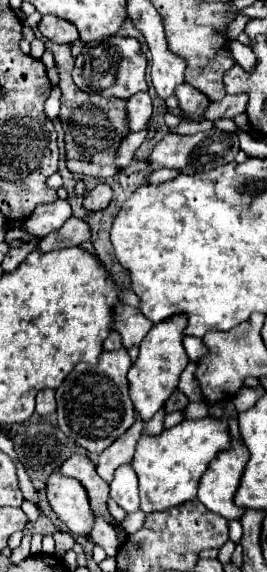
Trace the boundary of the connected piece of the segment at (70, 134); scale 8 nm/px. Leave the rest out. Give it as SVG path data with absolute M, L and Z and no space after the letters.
M32 28L36 38L44 42L46 50L52 52L58 76L60 76L60 90L62 90L62 108L60 108L60 122L64 128L64 140L66 140L66 162L68 168L76 174L94 176L100 180L106 180L120 172L116 166L116 156L122 140L130 134L126 128L126 100L122 98L104 98L98 94L86 94L82 92L74 80L72 80L72 68L74 68L74 56L70 52L72 44L56 44L48 38L44 38L38 28Z

